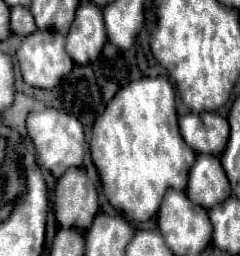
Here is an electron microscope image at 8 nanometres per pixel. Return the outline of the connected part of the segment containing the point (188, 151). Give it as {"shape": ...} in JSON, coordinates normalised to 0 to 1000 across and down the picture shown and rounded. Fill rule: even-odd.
{"shape":[[[588,301],[579,316],[554,316],[488,355],[488,371],[446,402],[438,434],[388,480],[379,613],[413,668],[438,770],[479,816],[513,824],[554,863],[621,863],[646,848],[696,738],[771,746],[788,652],[804,645],[821,598],[754,543],[729,434],[729,355],[696,301]]]}

